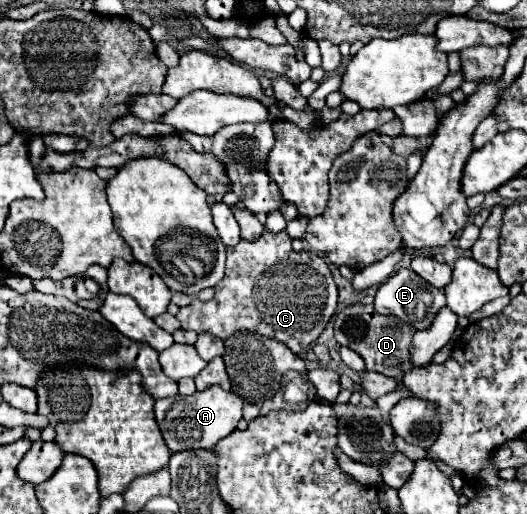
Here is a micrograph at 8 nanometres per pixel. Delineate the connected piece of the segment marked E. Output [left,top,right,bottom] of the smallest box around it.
[375,268,445,330]

